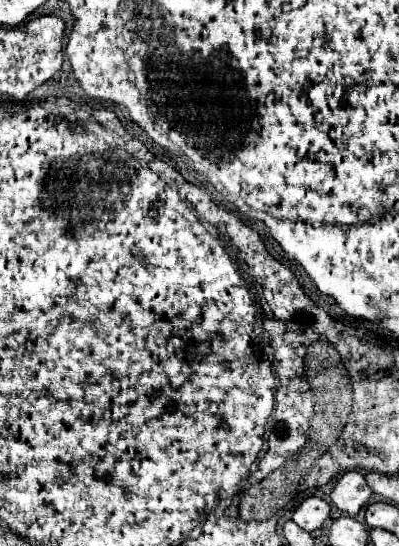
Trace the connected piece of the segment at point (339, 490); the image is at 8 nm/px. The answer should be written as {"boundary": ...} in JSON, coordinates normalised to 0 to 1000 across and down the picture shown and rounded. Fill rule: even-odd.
{"boundary":[[[870,863],[840,885],[840,892],[830,899],[830,921],[850,936],[890,947],[900,940],[900,932],[910,925],[920,925],[930,903],[935,899],[915,885],[910,866],[900,866],[900,863]]]}

